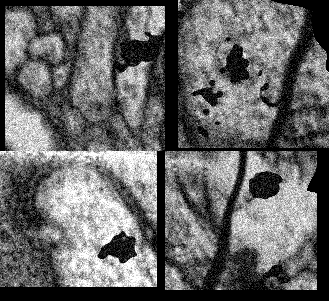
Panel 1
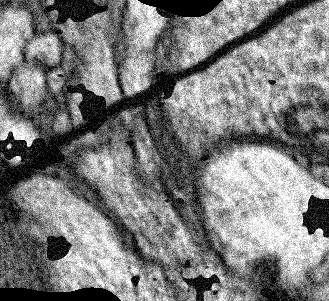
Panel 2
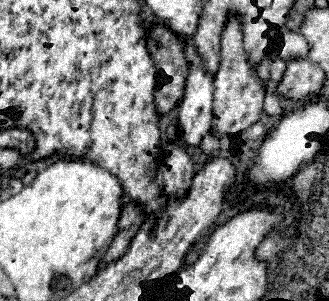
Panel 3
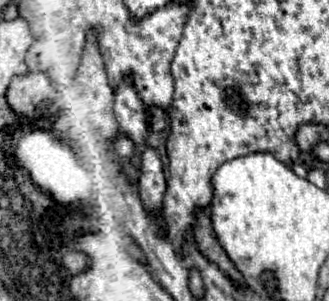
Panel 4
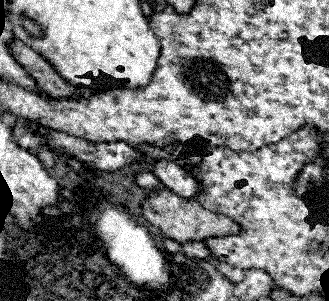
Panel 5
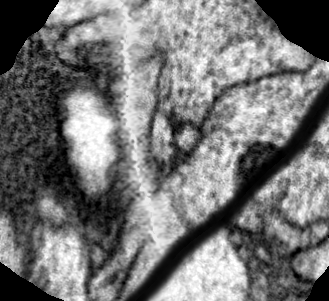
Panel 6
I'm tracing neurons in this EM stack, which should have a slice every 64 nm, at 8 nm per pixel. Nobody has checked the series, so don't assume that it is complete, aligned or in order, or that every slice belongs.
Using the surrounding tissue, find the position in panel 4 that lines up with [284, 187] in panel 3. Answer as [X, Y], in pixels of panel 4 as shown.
[47, 196]

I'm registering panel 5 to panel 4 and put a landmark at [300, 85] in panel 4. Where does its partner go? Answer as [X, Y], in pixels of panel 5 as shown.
[236, 20]

